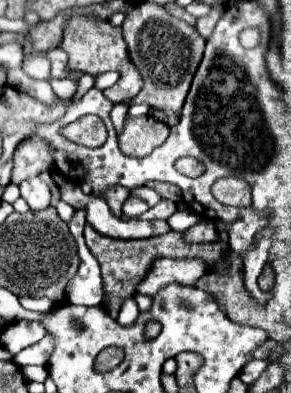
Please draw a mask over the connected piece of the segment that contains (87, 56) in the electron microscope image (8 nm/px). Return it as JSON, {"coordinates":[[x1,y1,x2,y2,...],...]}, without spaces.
{"coordinates":[[73,16,67,20,65,30,63,30,63,40,59,44,59,48,63,48,69,56,69,64,85,74,101,74,107,70,117,70,121,74,119,82,105,90,105,96,111,102,123,102,127,98,133,98,141,88,143,88,143,78,139,74,139,70,133,66,129,54,127,54,127,44,123,40,121,28,111,26,109,22,97,20,93,16]]}

